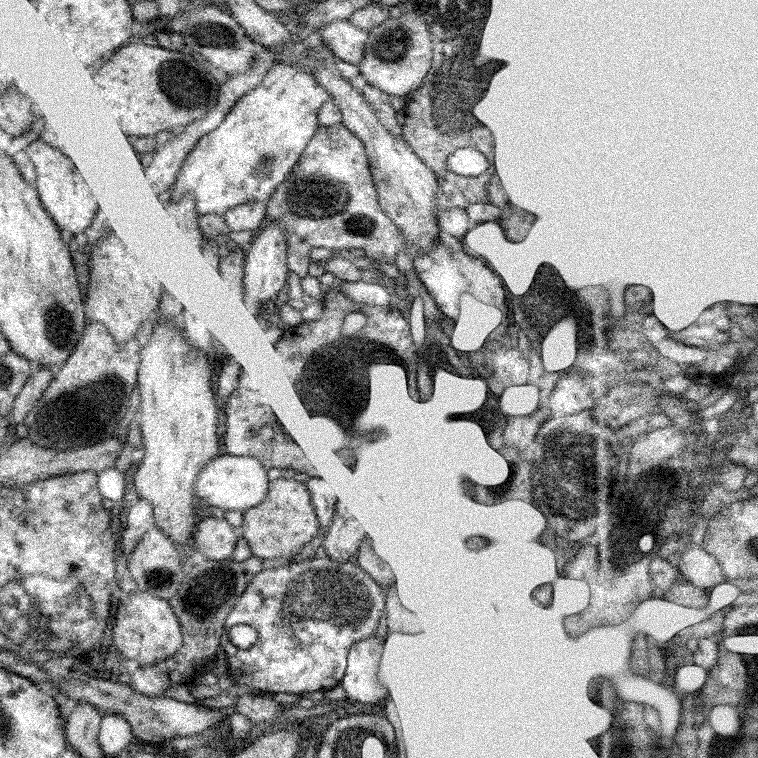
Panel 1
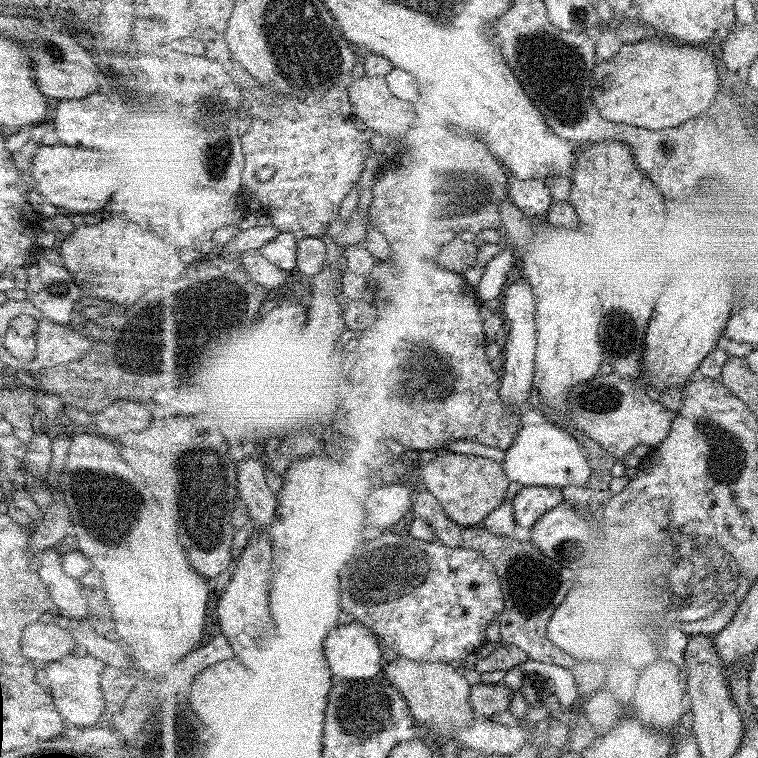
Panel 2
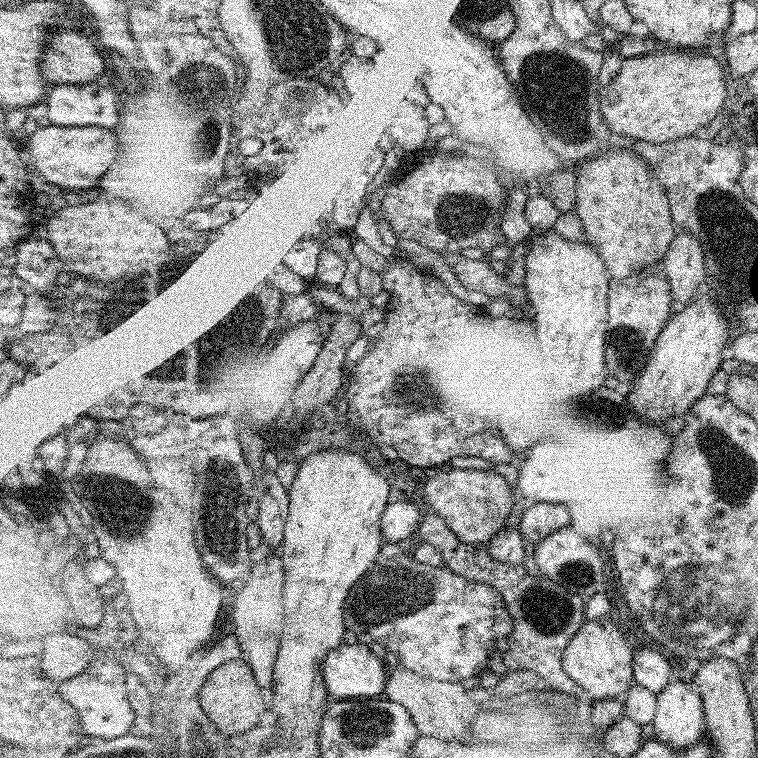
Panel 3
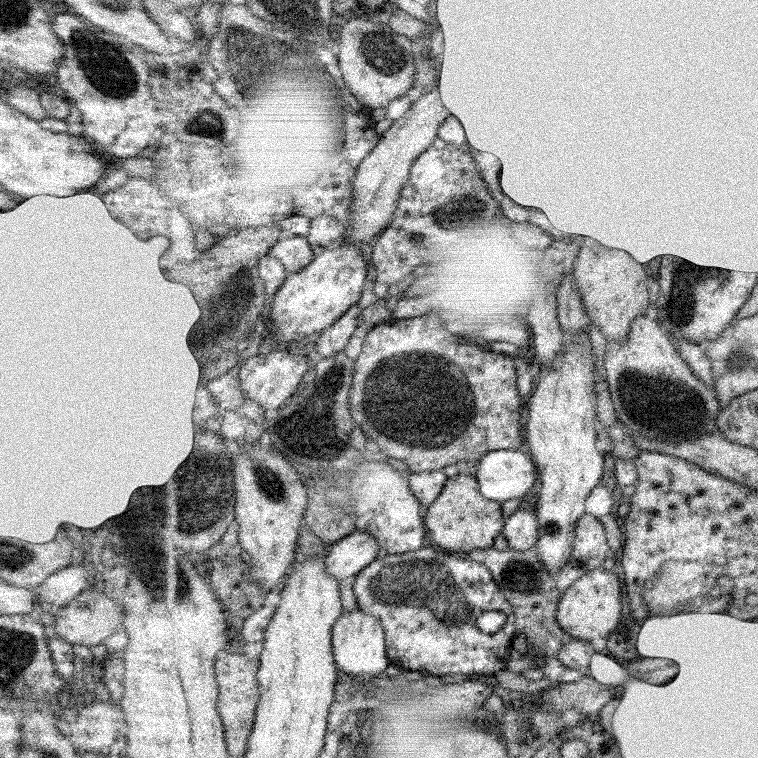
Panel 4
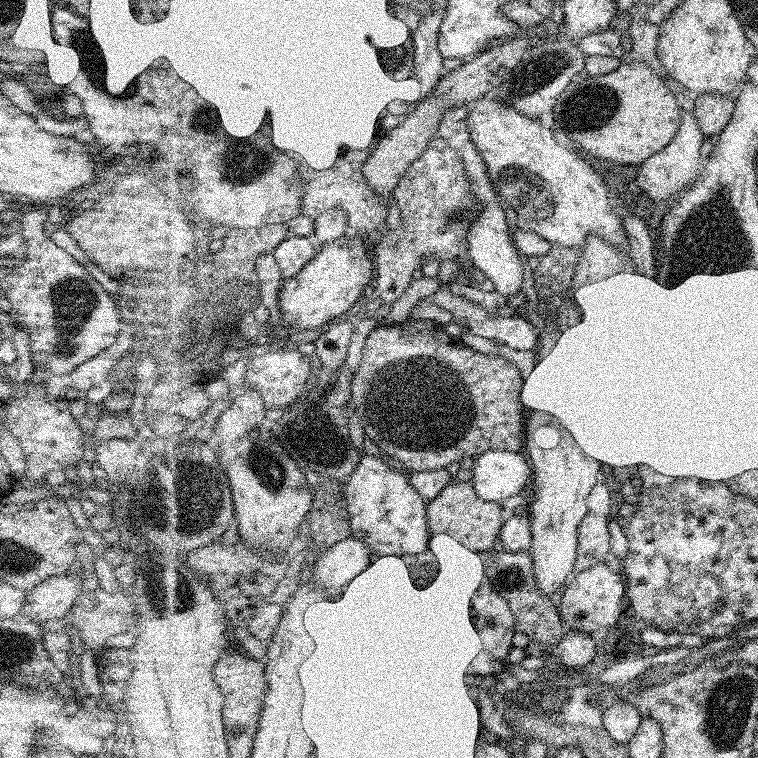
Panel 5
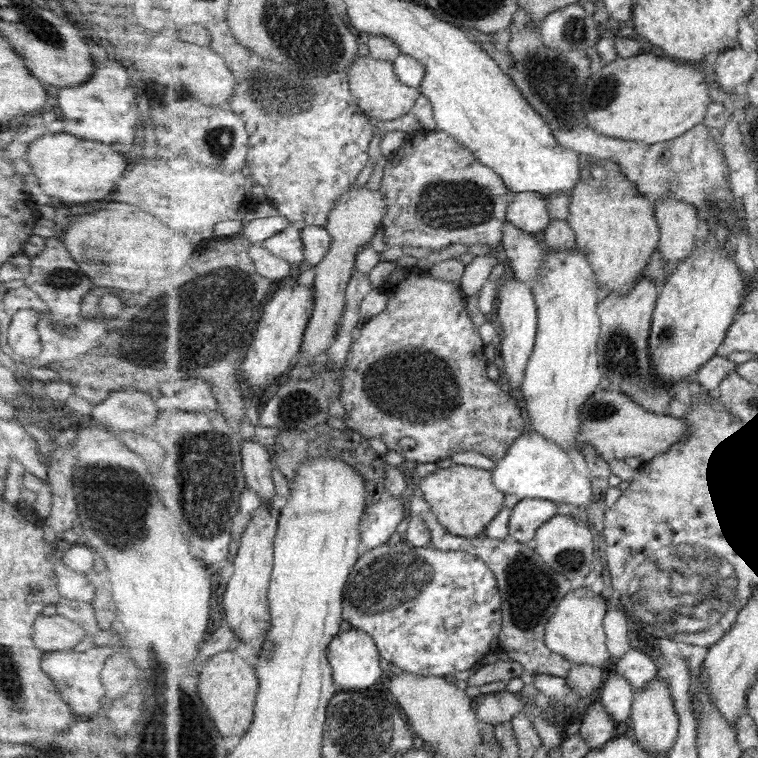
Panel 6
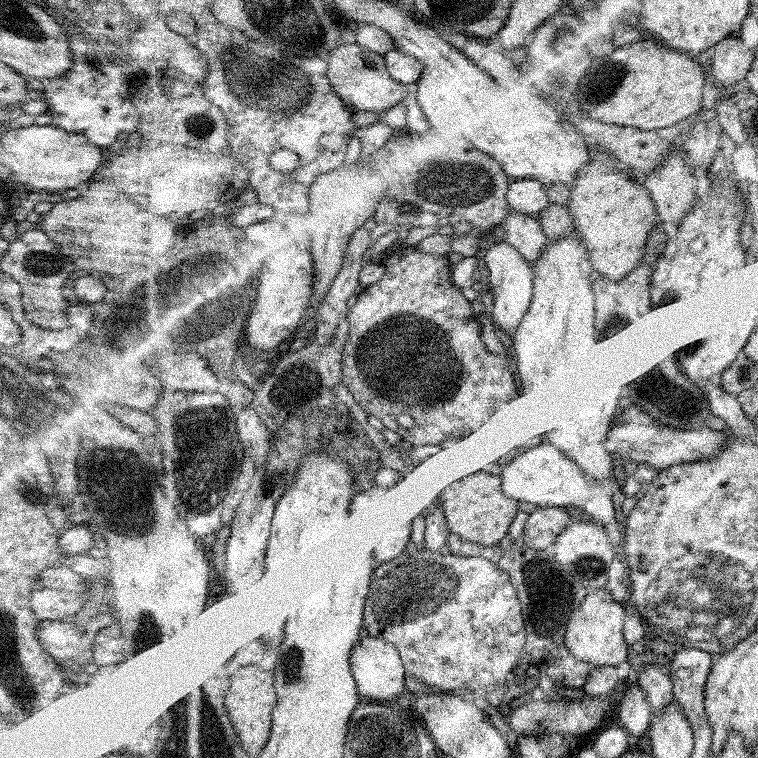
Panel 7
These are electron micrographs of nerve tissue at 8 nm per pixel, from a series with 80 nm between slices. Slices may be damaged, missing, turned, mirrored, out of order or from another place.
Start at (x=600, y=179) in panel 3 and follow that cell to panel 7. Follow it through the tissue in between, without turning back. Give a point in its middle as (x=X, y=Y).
(x=609, y=212)

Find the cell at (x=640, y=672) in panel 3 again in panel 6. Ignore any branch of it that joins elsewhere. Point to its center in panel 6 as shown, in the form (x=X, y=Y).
(x=636, y=666)

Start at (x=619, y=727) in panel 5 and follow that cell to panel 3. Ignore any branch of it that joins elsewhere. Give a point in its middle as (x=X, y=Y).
(x=640, y=704)

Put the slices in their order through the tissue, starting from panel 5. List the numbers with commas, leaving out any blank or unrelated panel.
5, 4, 1, 7, 6, 2, 3

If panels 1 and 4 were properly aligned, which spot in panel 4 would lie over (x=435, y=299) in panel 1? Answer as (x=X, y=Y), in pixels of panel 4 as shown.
(x=339, y=312)

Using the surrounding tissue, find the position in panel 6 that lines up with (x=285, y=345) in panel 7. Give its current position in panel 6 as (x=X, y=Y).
(x=290, y=371)

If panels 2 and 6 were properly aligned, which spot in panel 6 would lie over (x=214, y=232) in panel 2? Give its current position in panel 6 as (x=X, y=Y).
(x=217, y=222)

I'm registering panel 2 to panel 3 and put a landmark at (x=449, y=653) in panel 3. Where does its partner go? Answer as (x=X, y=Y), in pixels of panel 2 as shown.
(x=438, y=629)

